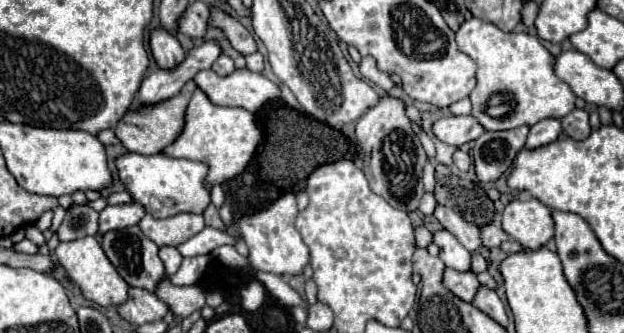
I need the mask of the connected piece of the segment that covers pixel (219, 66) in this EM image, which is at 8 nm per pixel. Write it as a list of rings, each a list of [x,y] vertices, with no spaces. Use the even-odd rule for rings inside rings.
[[[219,55],[211,69],[213,69],[217,75],[229,75],[229,73],[235,71],[235,65],[233,65],[233,59],[231,59],[231,57],[227,57],[227,55]]]

